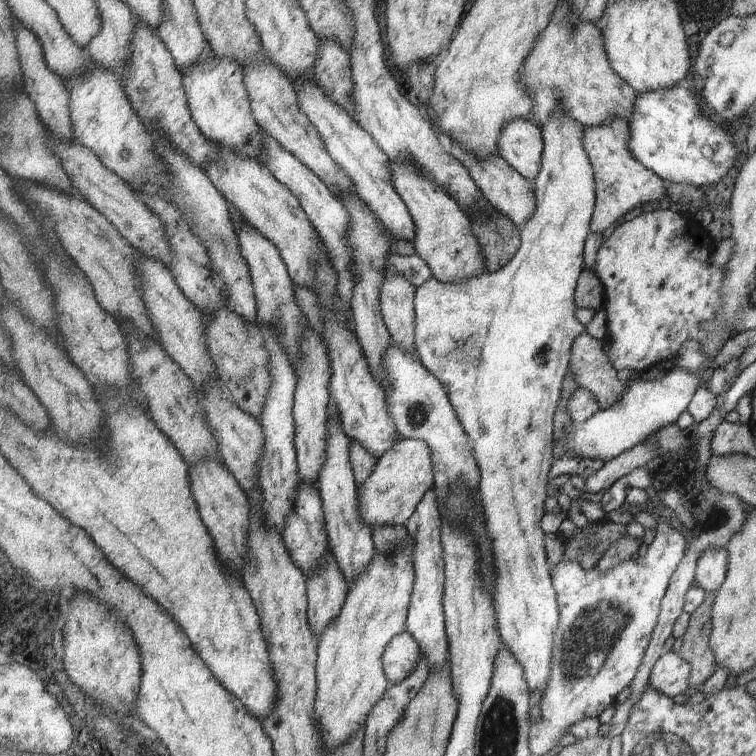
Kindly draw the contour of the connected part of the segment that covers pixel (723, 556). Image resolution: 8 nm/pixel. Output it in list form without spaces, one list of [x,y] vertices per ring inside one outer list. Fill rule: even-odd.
[[[705,549],[698,556],[694,570],[693,583],[704,592],[716,592],[725,580],[728,556],[726,549]]]

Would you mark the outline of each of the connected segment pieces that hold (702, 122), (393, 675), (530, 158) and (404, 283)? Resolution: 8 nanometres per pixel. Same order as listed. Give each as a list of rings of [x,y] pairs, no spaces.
[[[681,85],[658,91],[647,91],[646,93],[637,93],[638,98],[635,101],[632,110],[632,118],[629,119],[631,142],[630,149],[649,170],[652,170],[664,181],[672,183],[681,183],[694,186],[711,186],[727,174],[727,170],[733,166],[733,146],[729,144],[729,136],[725,130],[721,130],[719,125],[713,124],[715,120],[707,120],[697,106],[691,90],[681,88]]]
[[[408,631],[390,642],[382,658],[390,686],[399,684],[418,668],[421,652],[419,641]]]
[[[516,119],[505,125],[499,155],[532,183],[539,176],[545,149],[543,133],[535,123]]]
[[[388,271],[383,286],[380,301],[382,302],[384,321],[386,322],[387,328],[391,331],[392,340],[394,344],[401,347],[403,351],[409,351],[412,355],[417,354],[418,356],[418,353],[416,352],[416,288],[407,277],[403,275],[395,275],[394,273],[389,273]]]

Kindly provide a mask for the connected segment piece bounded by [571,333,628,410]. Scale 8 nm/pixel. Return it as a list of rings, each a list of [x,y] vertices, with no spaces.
[[[588,333],[575,339],[571,370],[580,386],[595,394],[601,409],[607,410],[615,406],[628,389],[619,380],[618,370],[607,356],[602,342]]]

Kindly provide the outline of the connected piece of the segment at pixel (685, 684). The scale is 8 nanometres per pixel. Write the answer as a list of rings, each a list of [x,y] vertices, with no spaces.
[[[669,651],[655,663],[651,685],[667,696],[691,692],[691,663],[681,654]]]

